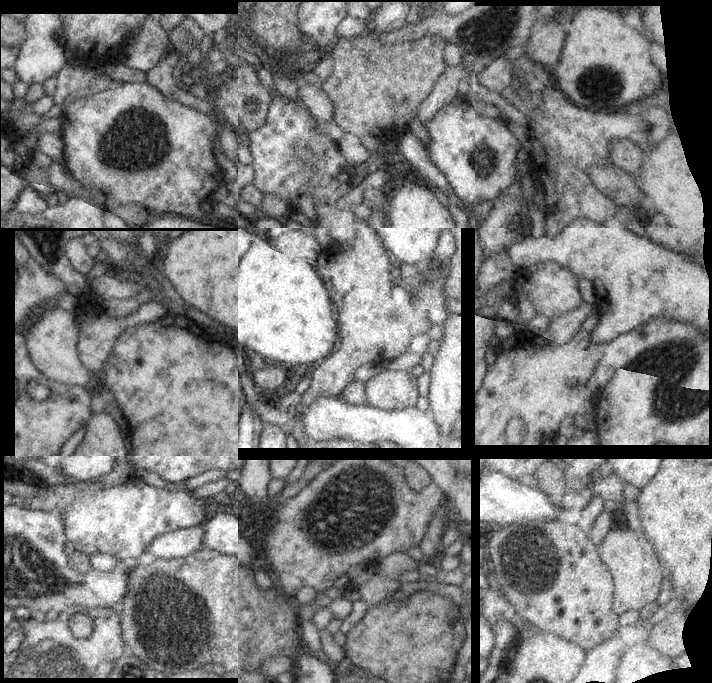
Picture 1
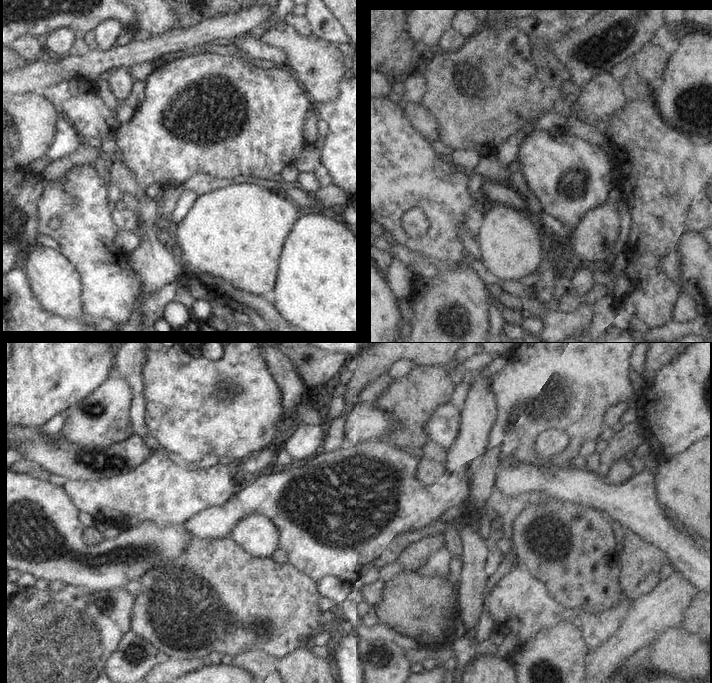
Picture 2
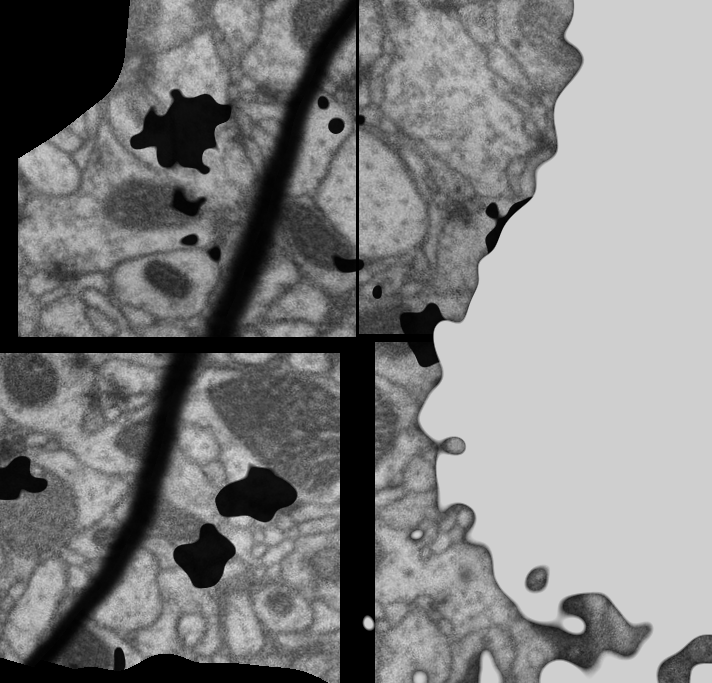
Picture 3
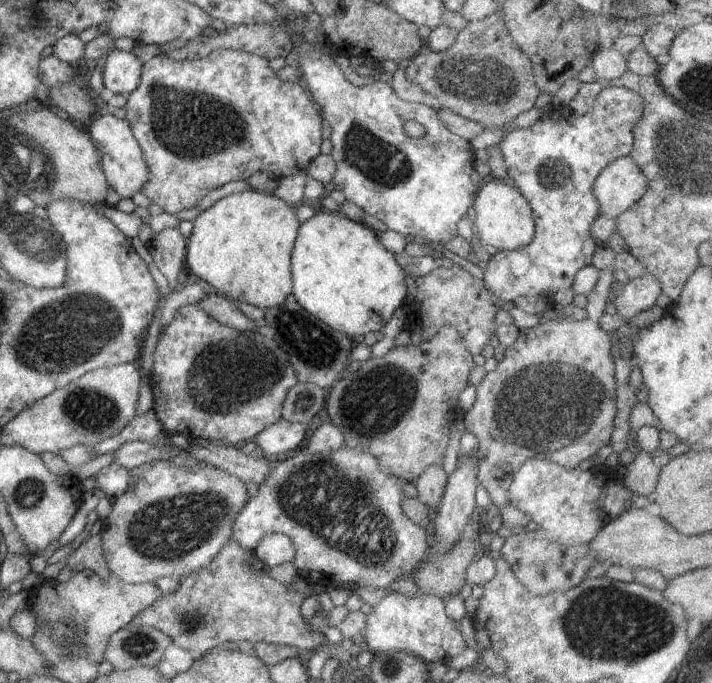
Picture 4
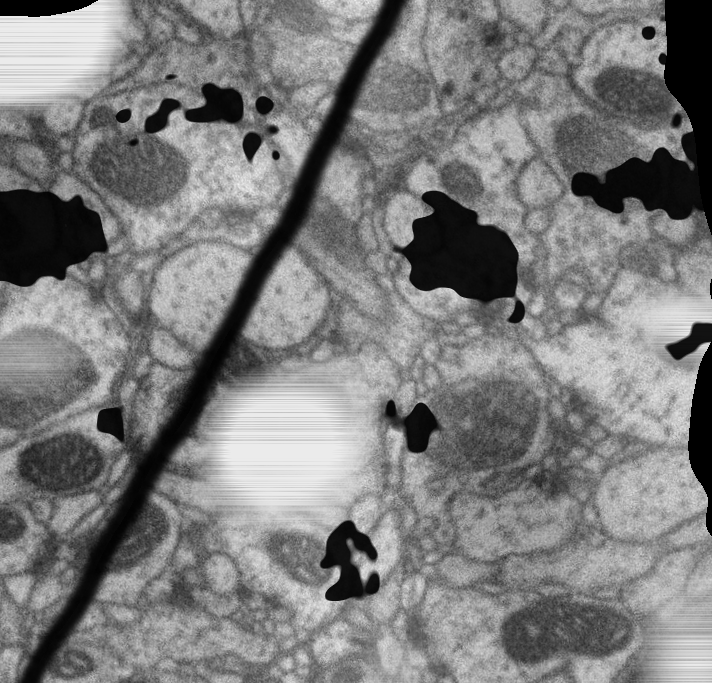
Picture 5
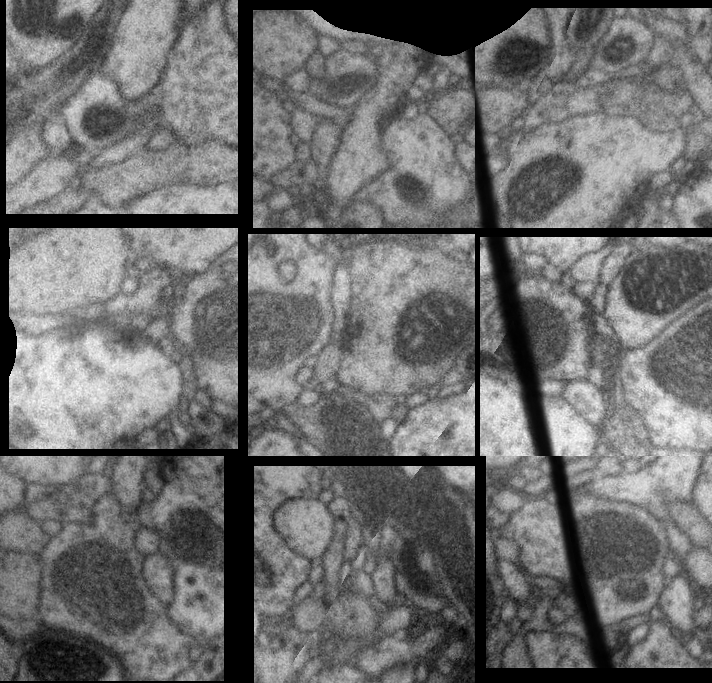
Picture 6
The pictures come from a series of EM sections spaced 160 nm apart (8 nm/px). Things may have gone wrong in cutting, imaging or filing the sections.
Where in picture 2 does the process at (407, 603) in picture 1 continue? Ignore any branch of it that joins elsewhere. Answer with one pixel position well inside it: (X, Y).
(419, 607)

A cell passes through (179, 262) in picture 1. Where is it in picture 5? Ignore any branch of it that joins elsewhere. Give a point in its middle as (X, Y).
(205, 297)

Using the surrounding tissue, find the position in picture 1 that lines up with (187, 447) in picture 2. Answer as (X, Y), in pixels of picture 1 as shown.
(169, 469)

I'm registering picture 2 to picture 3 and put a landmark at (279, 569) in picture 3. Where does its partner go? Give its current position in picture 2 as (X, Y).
(377, 626)

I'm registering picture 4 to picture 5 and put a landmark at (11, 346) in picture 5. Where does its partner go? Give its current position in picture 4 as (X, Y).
(51, 300)

